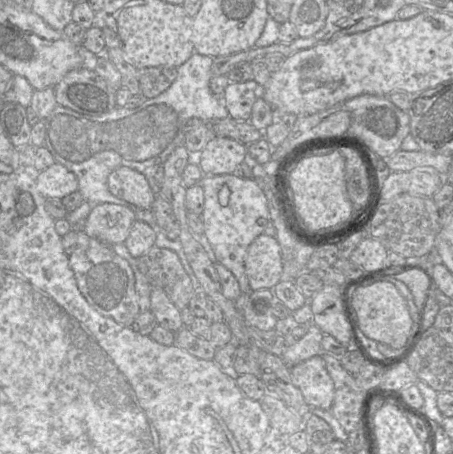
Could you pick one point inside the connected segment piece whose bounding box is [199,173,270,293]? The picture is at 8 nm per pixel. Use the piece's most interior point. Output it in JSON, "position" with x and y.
{"position":[235,213]}

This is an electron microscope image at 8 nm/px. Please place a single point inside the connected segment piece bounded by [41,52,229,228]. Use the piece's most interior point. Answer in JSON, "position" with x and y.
{"position":[91,146]}

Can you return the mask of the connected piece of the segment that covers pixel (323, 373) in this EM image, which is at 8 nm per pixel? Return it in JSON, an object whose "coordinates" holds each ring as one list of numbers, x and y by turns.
{"coordinates":[[322,355,311,357,293,366,290,368,290,376,311,408,331,409,334,400,334,383,326,369]]}

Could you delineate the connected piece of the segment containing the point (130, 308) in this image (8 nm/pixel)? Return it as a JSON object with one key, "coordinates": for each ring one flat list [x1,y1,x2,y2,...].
{"coordinates":[[84,231,77,232,77,243,69,256,79,291,100,314,111,317,117,323,131,327,140,313,135,288,135,276,129,263,112,246,89,237]]}

